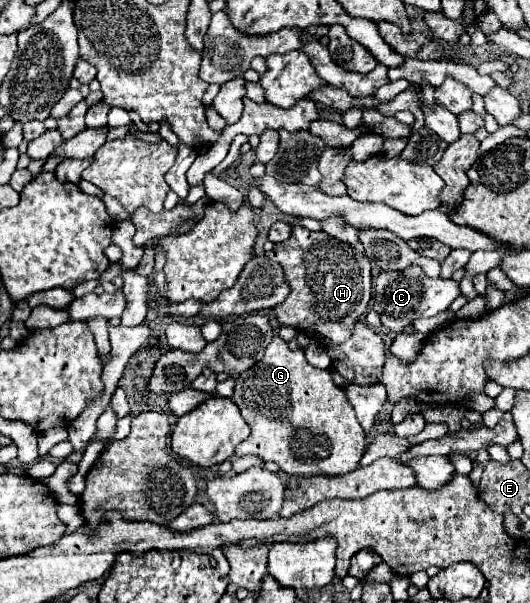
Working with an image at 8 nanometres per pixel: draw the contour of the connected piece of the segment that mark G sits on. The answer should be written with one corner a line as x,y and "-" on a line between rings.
275,335
263,359
237,377
233,401
251,427
251,435
237,445
235,455
261,455
293,477
345,475
359,467
365,435
345,389
337,387
325,369
309,365
301,349
291,351
281,337

